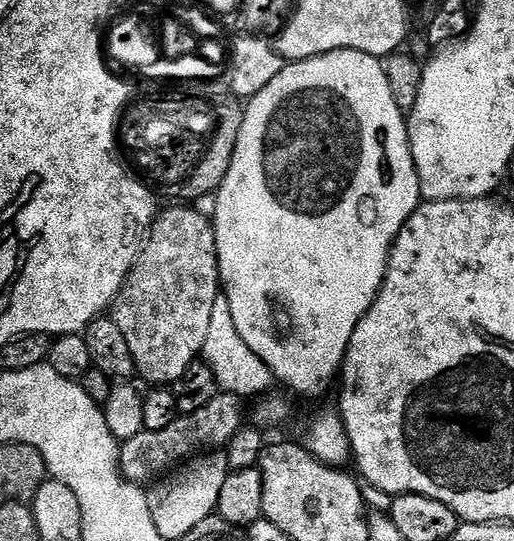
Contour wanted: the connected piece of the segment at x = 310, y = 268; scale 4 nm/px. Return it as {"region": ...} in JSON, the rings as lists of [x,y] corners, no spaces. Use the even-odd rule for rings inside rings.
{"region":[[[335,49],[333,53],[285,64],[284,70],[247,102],[242,119],[242,135],[238,135],[230,171],[215,194],[217,211],[214,228],[220,283],[222,295],[230,303],[230,315],[234,315],[234,327],[238,327],[238,335],[246,339],[246,347],[250,347],[250,351],[254,351],[254,355],[258,355],[258,359],[270,367],[277,382],[284,381],[286,388],[296,393],[309,393],[312,397],[326,392],[328,384],[331,381],[333,384],[341,372],[348,344],[358,323],[370,311],[380,294],[388,270],[388,255],[392,252],[396,236],[422,203],[418,171],[408,142],[406,115],[398,103],[394,103],[390,79],[386,79],[381,58],[353,49]]]}

